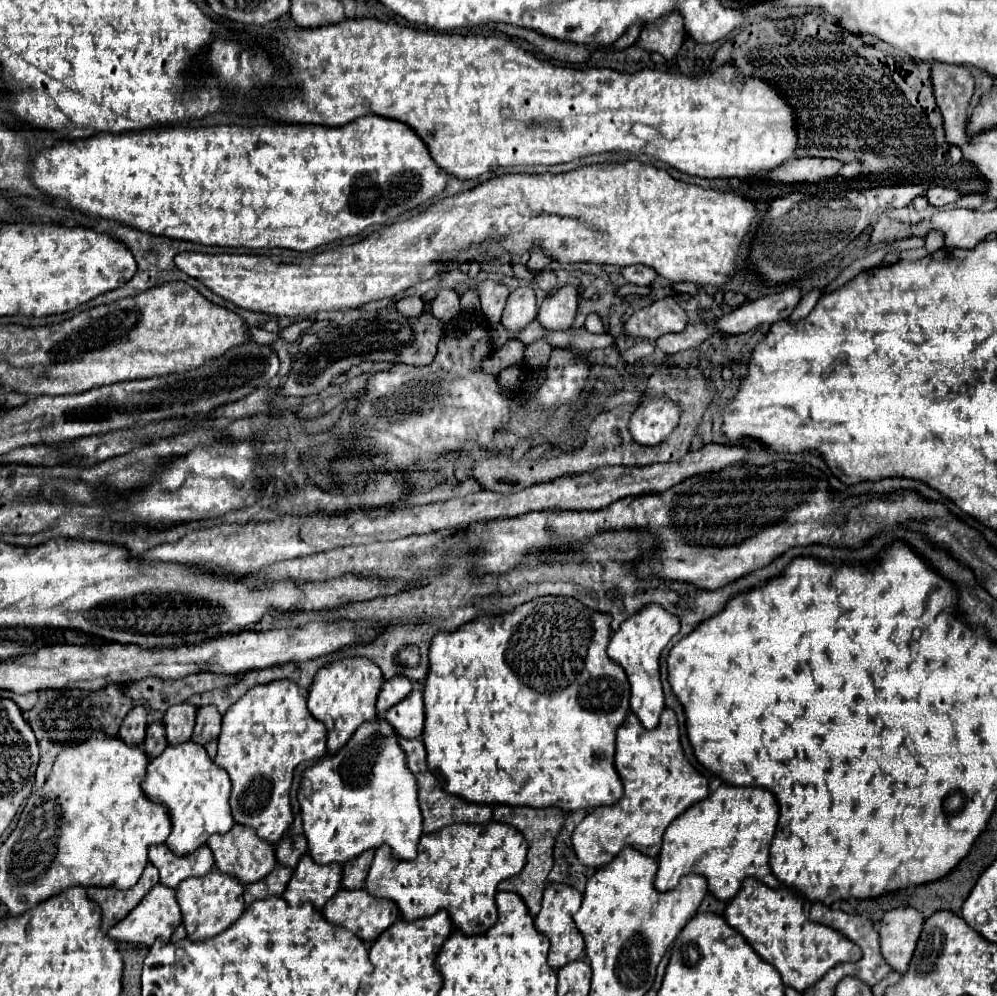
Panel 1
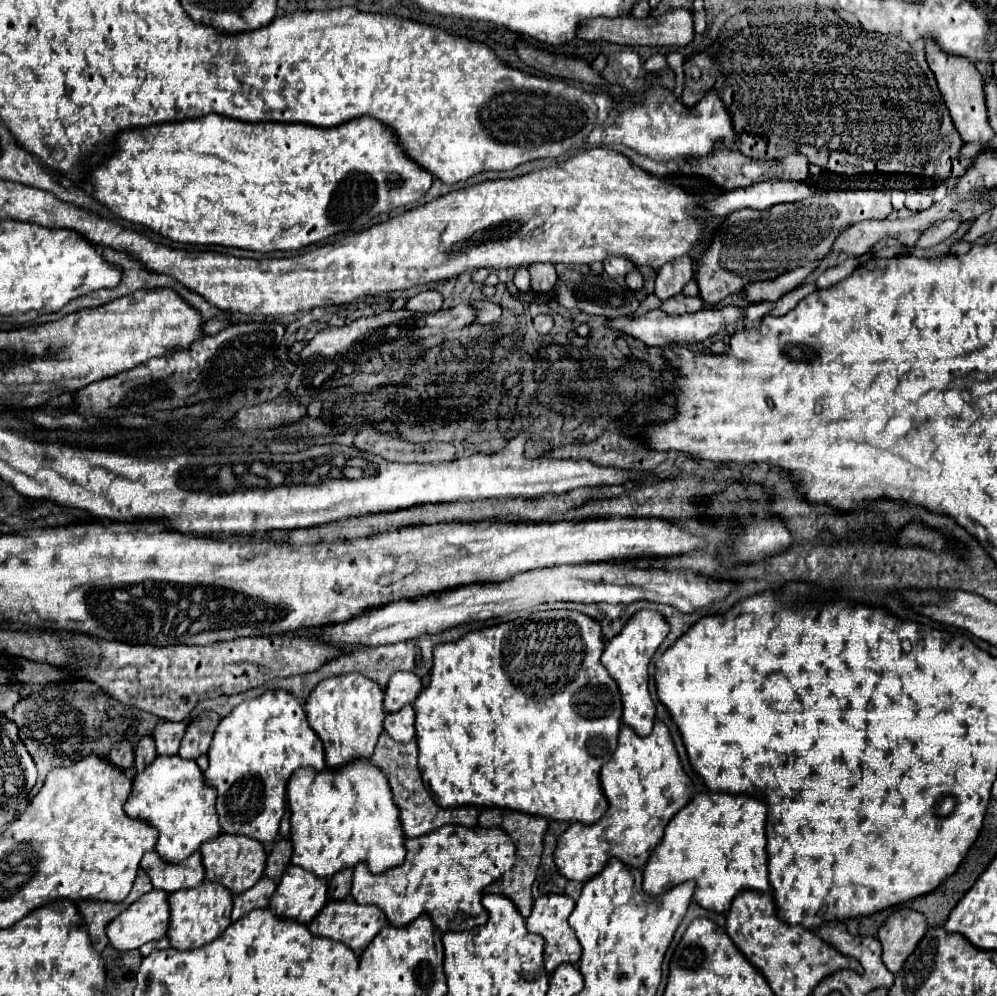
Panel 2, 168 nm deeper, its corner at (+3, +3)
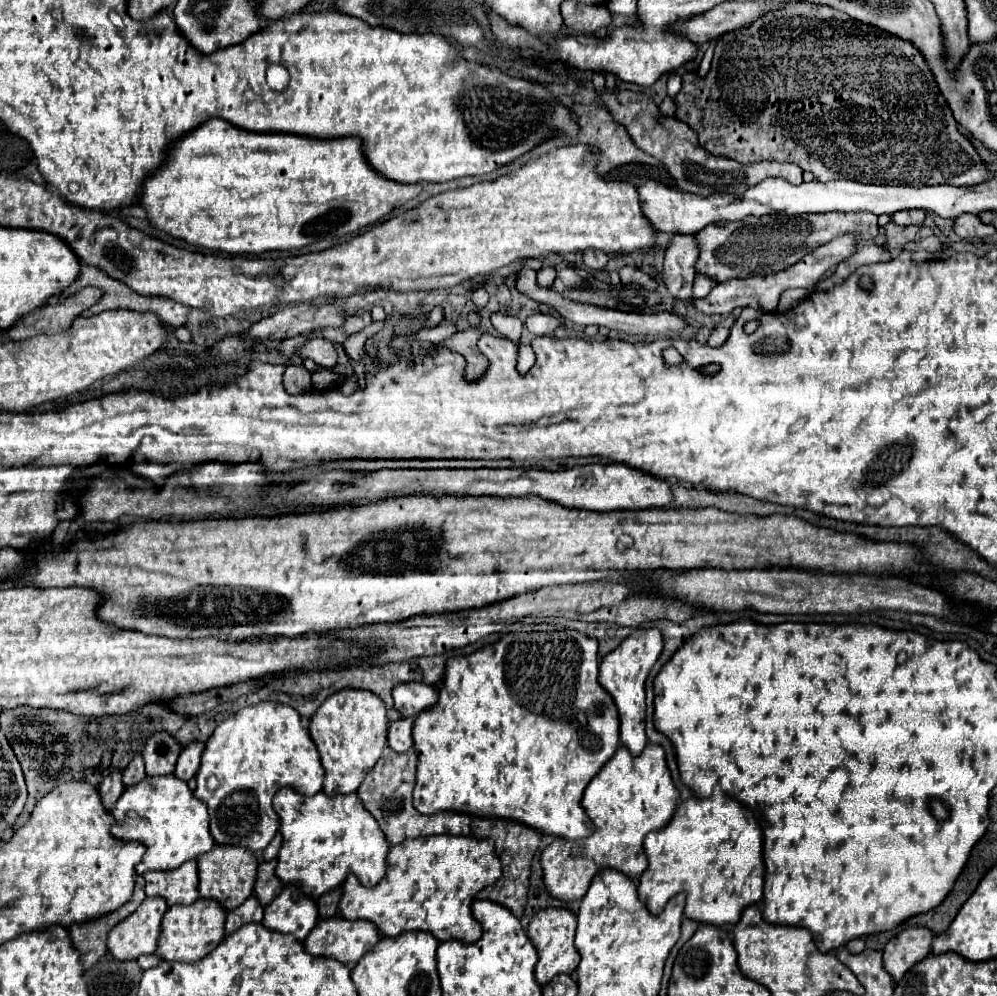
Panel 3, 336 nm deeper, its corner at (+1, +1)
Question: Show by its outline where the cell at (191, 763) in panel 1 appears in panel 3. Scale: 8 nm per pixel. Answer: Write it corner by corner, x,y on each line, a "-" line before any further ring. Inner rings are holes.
155,776
127,788
113,810
109,810
115,824
111,826
111,836
123,842
143,844
145,856
135,866
137,874
149,870
173,870
187,860
207,854
215,842
209,834
209,814
207,806
199,802
189,790
187,782
177,776

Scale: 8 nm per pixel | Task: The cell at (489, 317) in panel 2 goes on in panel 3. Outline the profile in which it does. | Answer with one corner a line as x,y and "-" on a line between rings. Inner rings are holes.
497,312
497,314
491,316
491,320
493,320
493,326
501,335
514,343
519,341
523,330
523,323
519,318

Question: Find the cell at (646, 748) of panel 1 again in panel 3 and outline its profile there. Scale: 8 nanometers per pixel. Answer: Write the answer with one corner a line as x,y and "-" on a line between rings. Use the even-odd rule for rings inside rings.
647,744
639,756
631,756
631,752
621,746
587,784
581,798
581,806
591,818
595,832
583,840
557,838
543,850
541,868
547,892
561,902
581,900
587,894
593,876
603,868
615,868
637,884
647,868
643,838
649,832
667,826
675,812
677,798
679,792
673,786
661,746

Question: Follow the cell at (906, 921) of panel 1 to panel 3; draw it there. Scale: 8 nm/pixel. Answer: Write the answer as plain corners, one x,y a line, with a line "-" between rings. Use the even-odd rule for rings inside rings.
905,928
893,940
887,942
883,950
885,970
893,976
893,980
901,980
903,974
929,956
931,952
933,932
927,928

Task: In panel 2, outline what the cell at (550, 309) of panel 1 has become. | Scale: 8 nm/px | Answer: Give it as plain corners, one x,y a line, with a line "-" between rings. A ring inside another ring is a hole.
537,314
533,318
533,326
535,326
535,330
539,334
547,334
553,328
553,316
549,316
549,314

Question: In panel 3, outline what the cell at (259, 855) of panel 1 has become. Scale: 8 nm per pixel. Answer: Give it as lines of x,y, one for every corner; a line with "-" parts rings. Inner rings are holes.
215,846
211,852
203,854
197,860
199,864
199,896
217,900
225,910
233,910
253,894
257,858
251,850
233,848
233,846

